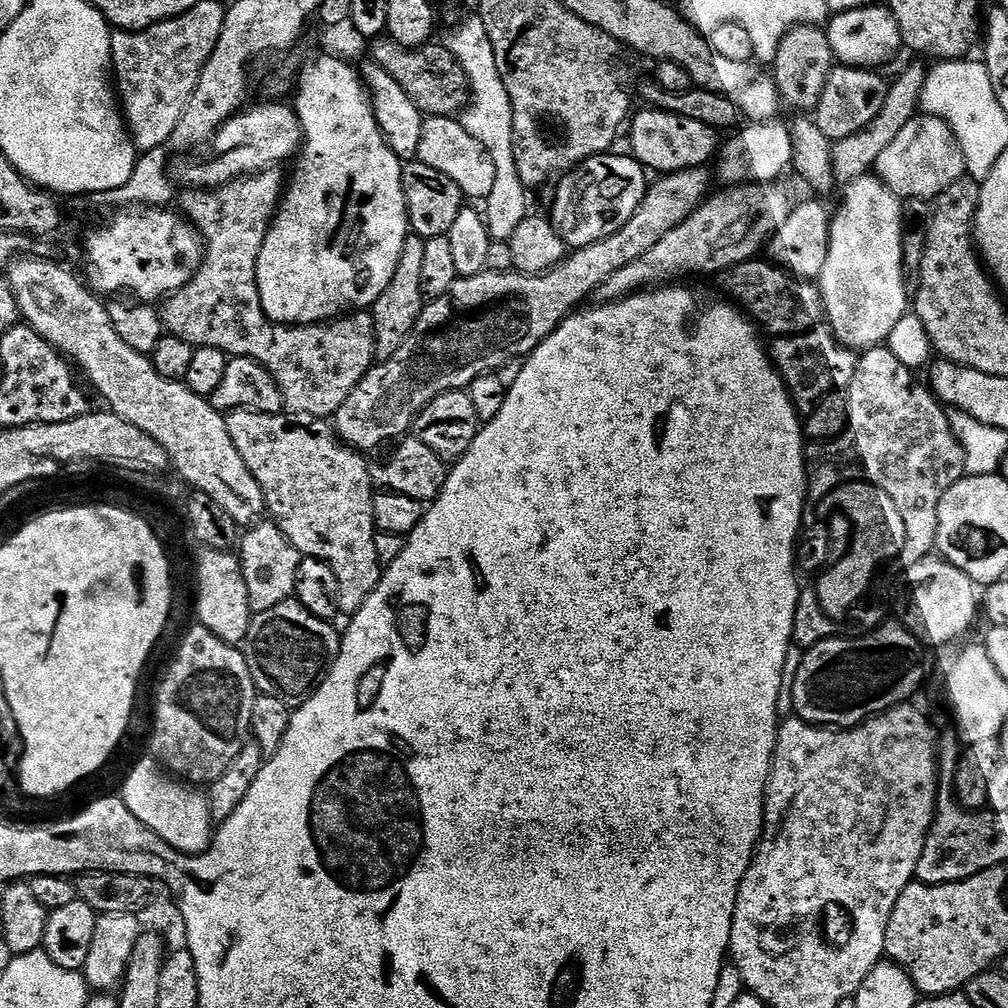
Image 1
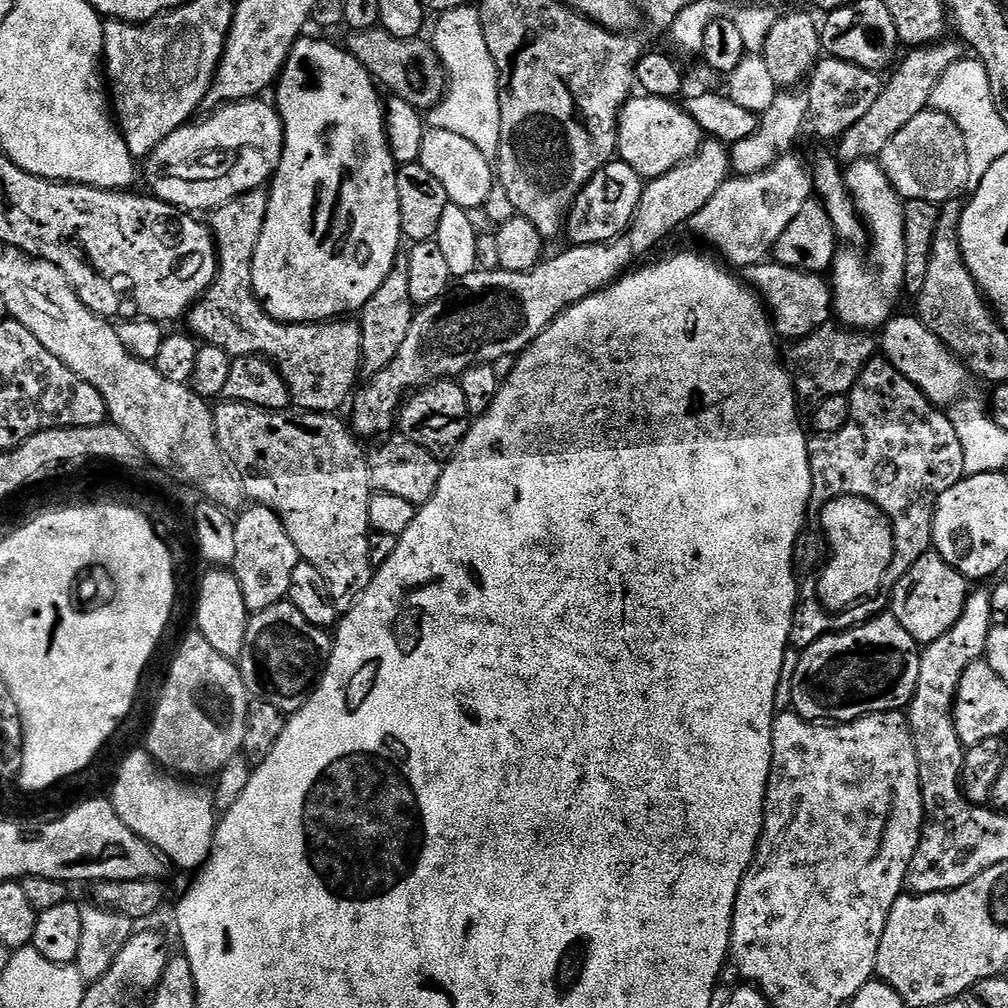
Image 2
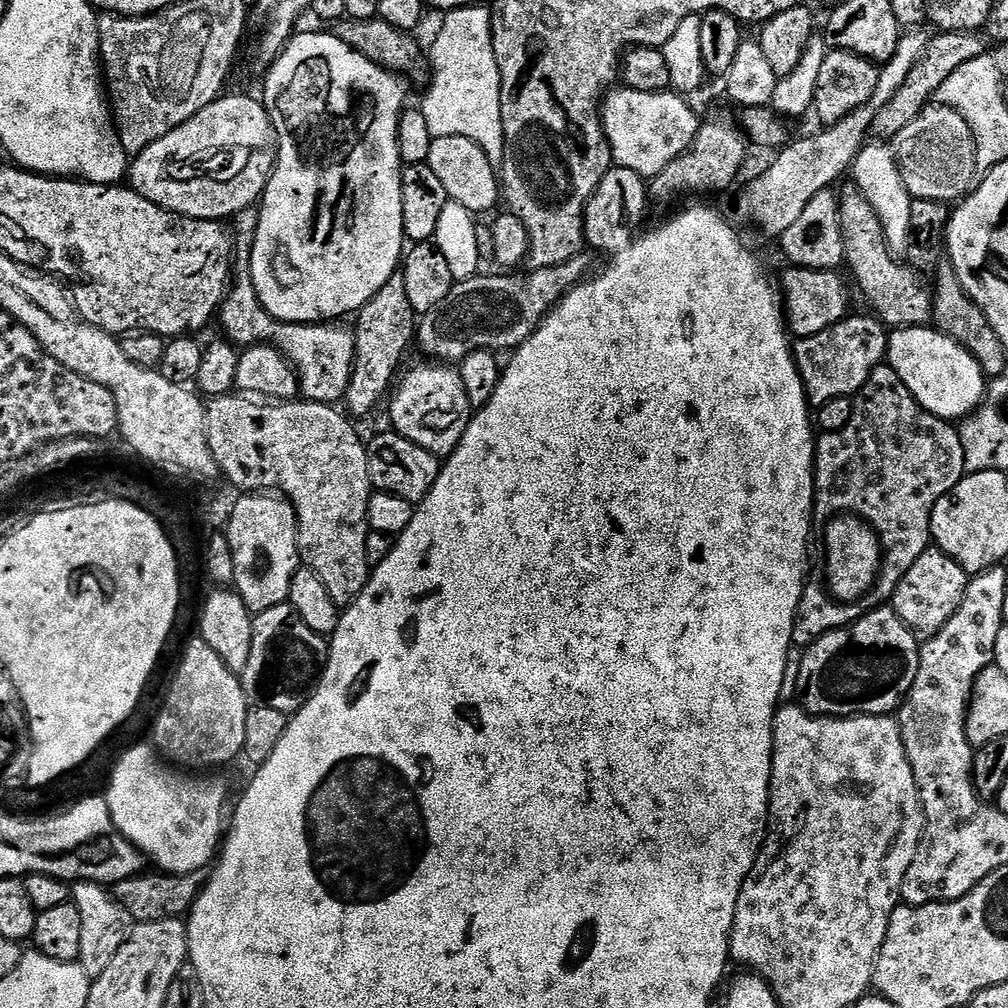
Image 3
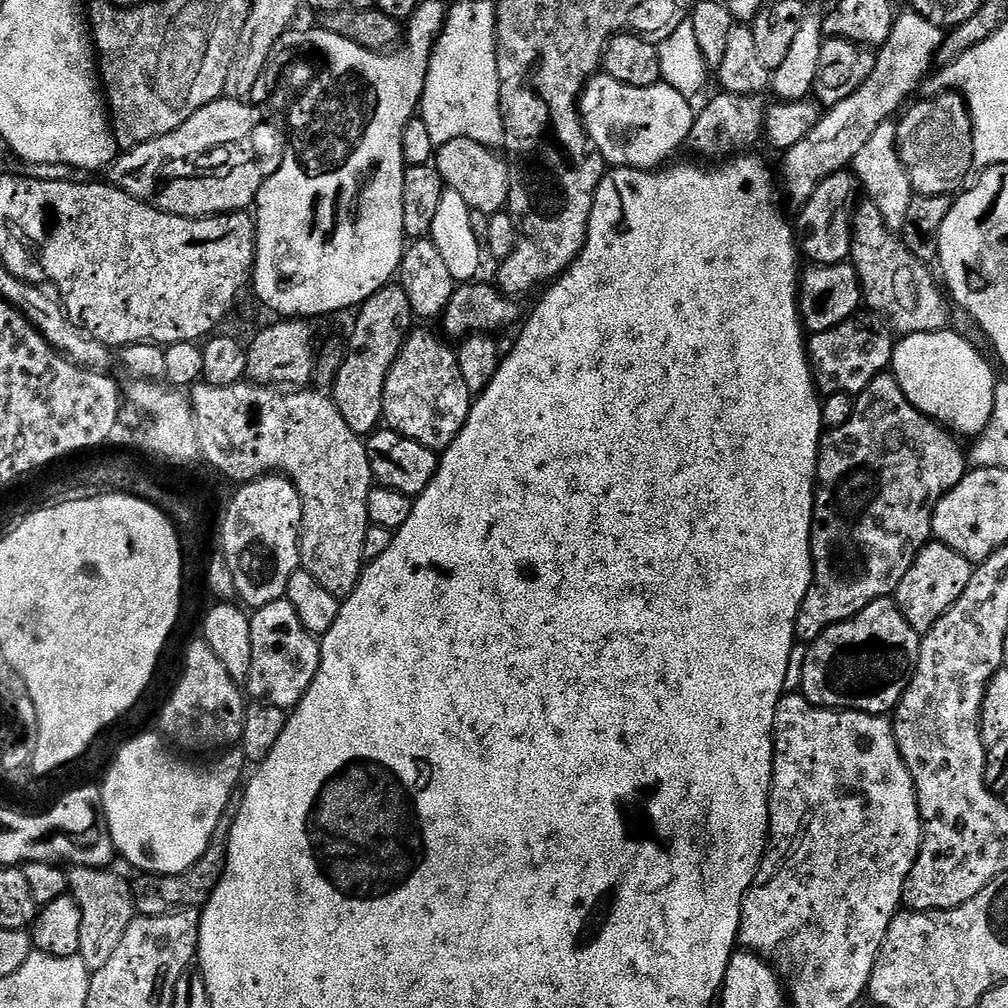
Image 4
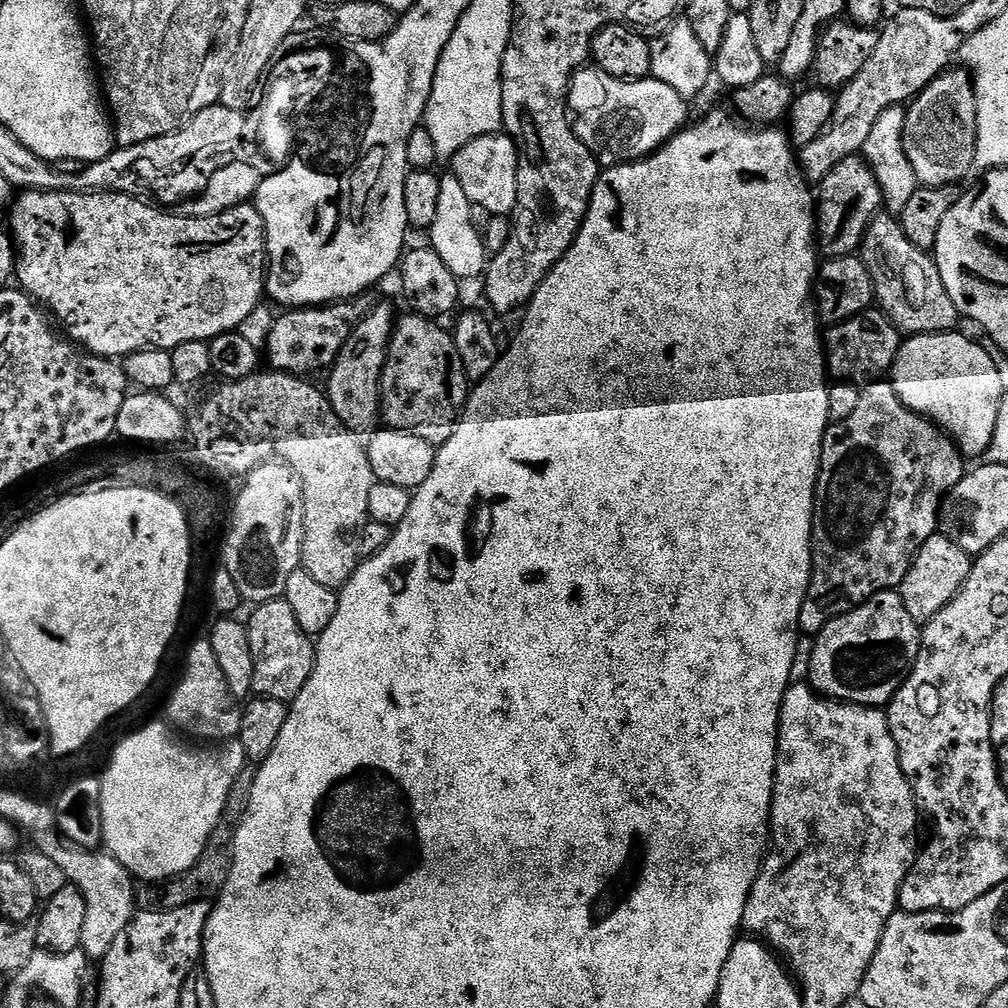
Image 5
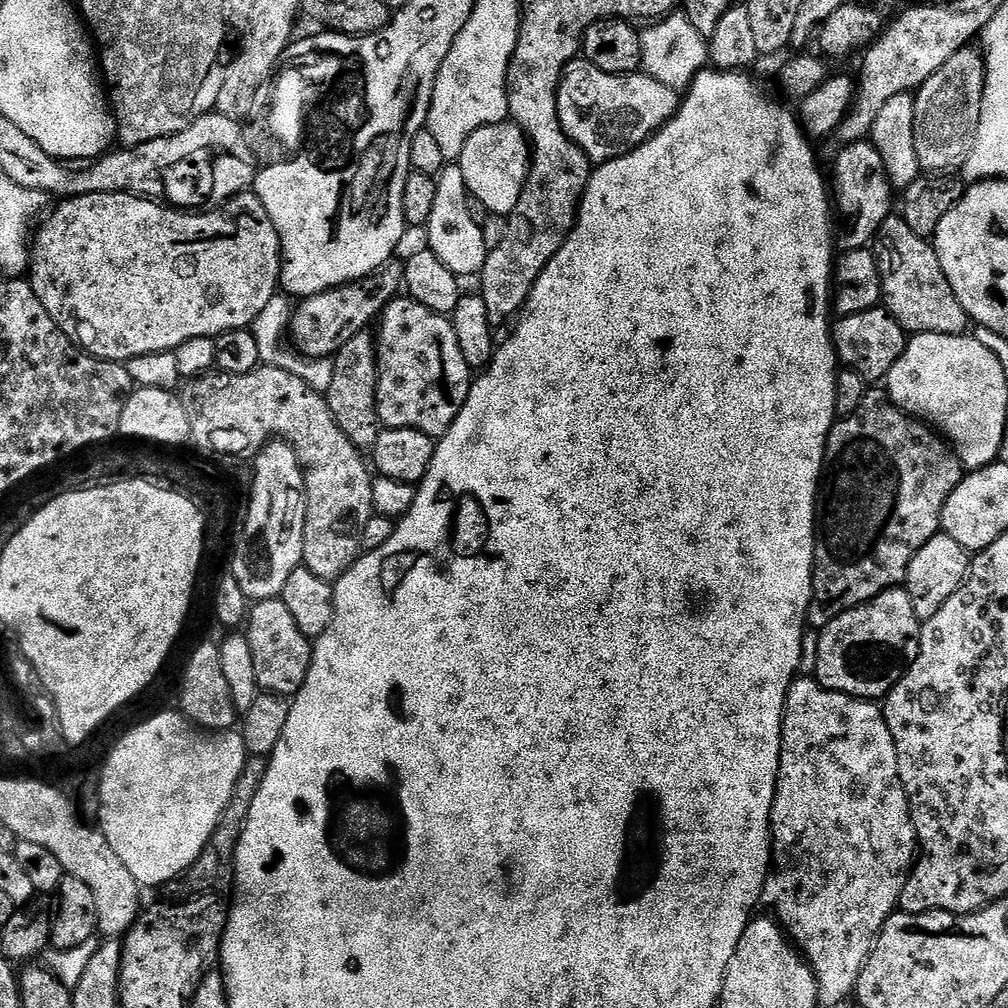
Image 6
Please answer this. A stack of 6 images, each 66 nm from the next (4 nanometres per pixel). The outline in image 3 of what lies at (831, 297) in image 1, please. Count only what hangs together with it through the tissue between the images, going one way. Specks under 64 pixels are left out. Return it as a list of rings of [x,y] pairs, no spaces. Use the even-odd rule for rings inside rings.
[[[868,142],[856,156],[850,169],[851,183],[874,206],[874,214],[884,223],[884,233],[893,252],[904,254],[911,242],[910,210],[913,198],[906,190],[906,182],[902,182],[900,167],[896,161],[896,153],[887,143]]]

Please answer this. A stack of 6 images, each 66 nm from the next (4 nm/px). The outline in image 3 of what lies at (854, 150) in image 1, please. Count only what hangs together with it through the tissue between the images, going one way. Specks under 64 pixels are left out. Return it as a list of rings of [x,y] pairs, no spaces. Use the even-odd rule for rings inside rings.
[[[937,31],[935,35],[929,39],[924,57],[914,66],[914,70],[910,70],[902,90],[898,90],[898,94],[894,94],[894,98],[890,98],[890,102],[886,102],[886,106],[882,106],[878,114],[874,114],[871,135],[877,141],[895,141],[896,136],[902,134],[902,130],[906,130],[906,126],[910,126],[910,122],[914,122],[914,118],[918,118],[918,114],[922,114],[922,110],[937,99],[942,82],[946,82],[946,78],[950,78],[954,70],[966,66],[966,62],[983,56],[989,51],[988,40],[984,37],[983,31]]]

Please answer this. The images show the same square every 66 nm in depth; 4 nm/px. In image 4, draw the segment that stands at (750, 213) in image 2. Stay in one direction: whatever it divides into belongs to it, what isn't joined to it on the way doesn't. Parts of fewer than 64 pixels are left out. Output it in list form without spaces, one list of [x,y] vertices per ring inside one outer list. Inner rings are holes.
[[[905,12],[905,16],[900,14],[895,17],[889,40],[876,52],[874,74],[870,74],[870,78],[850,98],[846,98],[846,102],[827,109],[821,115],[818,126],[814,126],[814,130],[810,130],[810,134],[806,134],[798,146],[783,153],[782,188],[788,191],[789,198],[796,206],[804,205],[814,190],[826,182],[826,178],[835,172],[845,171],[852,160],[858,158],[858,153],[874,135],[874,130],[889,123],[893,119],[892,115],[896,111],[899,113],[913,99],[911,96],[915,92],[921,91],[924,81],[933,71],[932,63],[937,63],[946,35],[945,29],[934,26],[934,22],[922,18],[917,12]]]

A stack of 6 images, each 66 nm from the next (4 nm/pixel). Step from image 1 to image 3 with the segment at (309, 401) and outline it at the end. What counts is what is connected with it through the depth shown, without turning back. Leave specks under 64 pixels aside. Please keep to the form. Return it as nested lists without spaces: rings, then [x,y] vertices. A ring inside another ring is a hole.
[[[255,207],[241,208],[235,216],[234,279],[218,313],[218,324],[220,320],[224,327],[223,335],[237,346],[275,344],[277,350],[283,352],[295,368],[303,399],[319,404],[339,405],[347,397],[350,386],[350,374],[356,357],[355,331],[351,327],[343,328],[340,322],[282,324],[274,319],[262,306],[252,281],[252,243],[256,240],[259,211]]]

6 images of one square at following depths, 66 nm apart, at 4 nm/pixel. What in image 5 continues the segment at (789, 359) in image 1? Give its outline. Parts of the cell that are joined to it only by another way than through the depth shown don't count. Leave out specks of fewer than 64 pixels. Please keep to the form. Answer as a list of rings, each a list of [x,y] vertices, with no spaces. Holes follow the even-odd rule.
[[[869,310],[862,313],[861,316],[855,316],[849,320],[843,320],[840,324],[831,325],[823,333],[822,343],[824,345],[824,362],[829,377],[836,382],[847,382],[863,386],[879,381],[891,373],[893,366],[896,365],[896,355],[900,353],[902,333],[883,312]]]

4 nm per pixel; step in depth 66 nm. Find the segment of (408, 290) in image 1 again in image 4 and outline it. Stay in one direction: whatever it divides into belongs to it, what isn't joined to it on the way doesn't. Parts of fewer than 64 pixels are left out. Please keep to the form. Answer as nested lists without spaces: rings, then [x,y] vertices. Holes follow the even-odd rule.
[[[399,282],[375,292],[355,313],[356,325],[344,348],[344,361],[330,385],[332,401],[338,406],[346,426],[364,438],[377,431],[384,419],[384,387],[386,378],[402,350],[406,337],[413,331],[414,317],[410,298]]]

